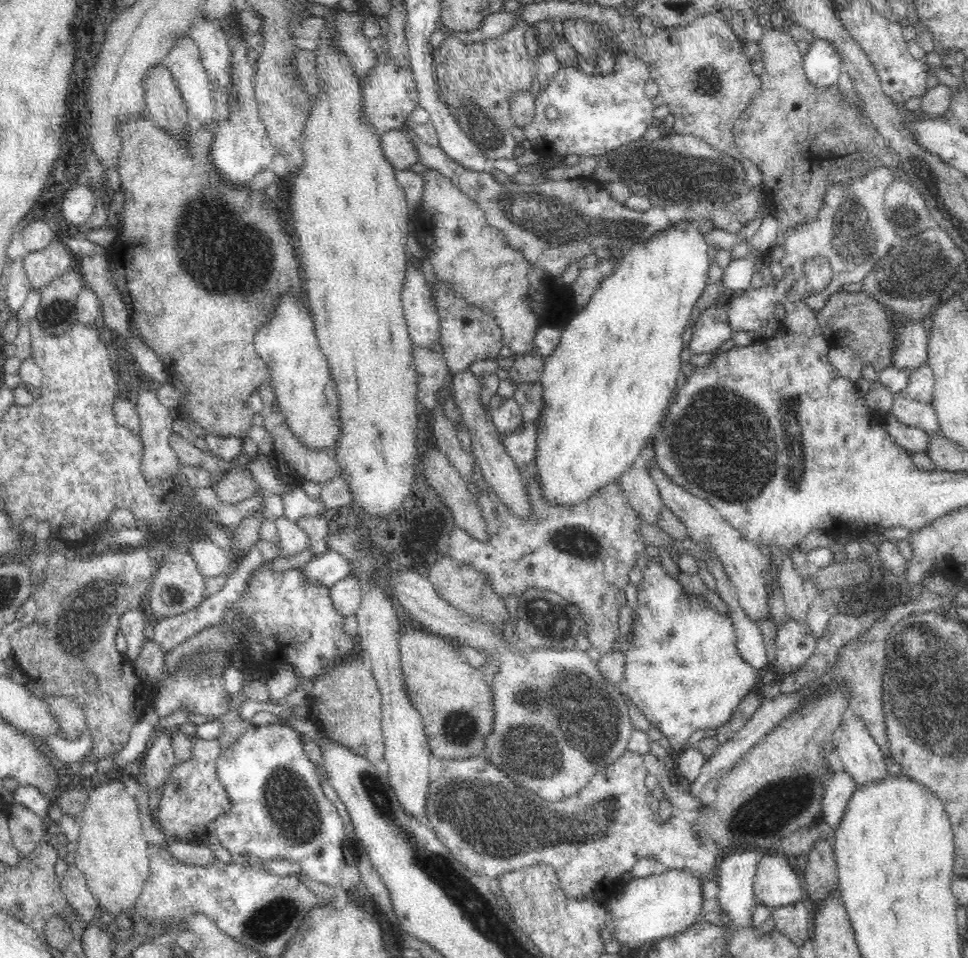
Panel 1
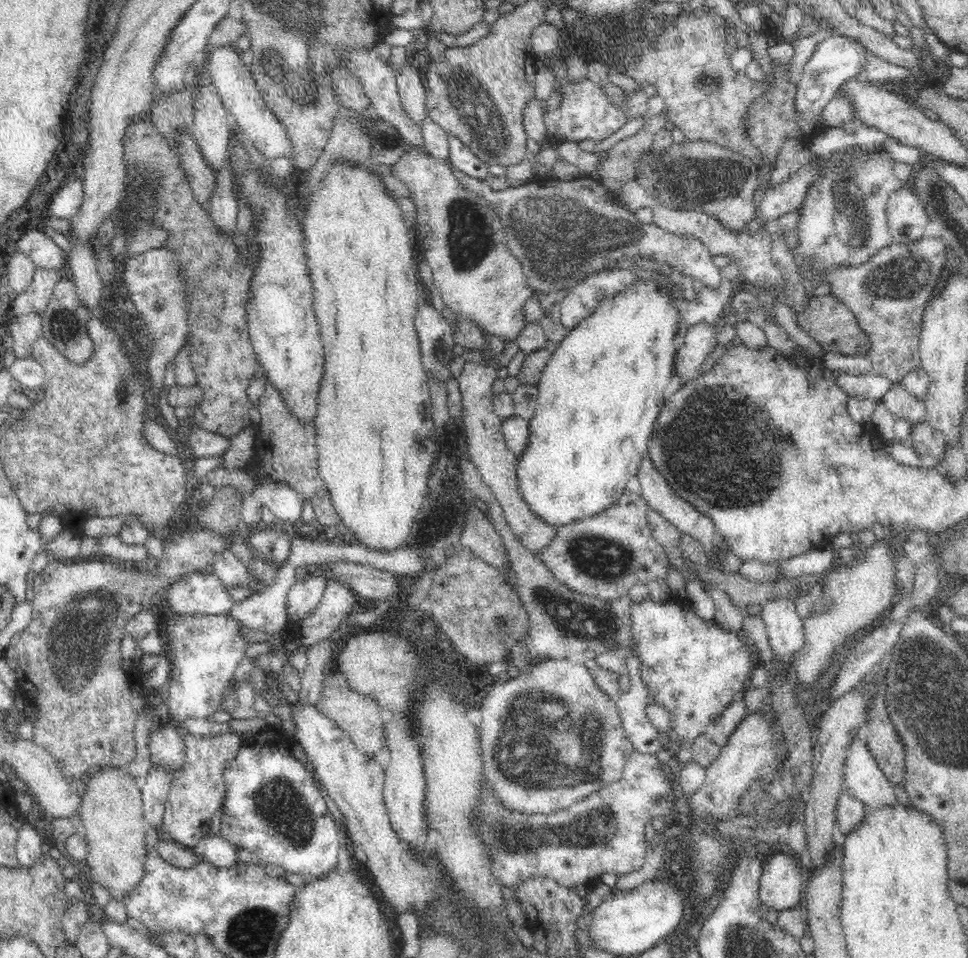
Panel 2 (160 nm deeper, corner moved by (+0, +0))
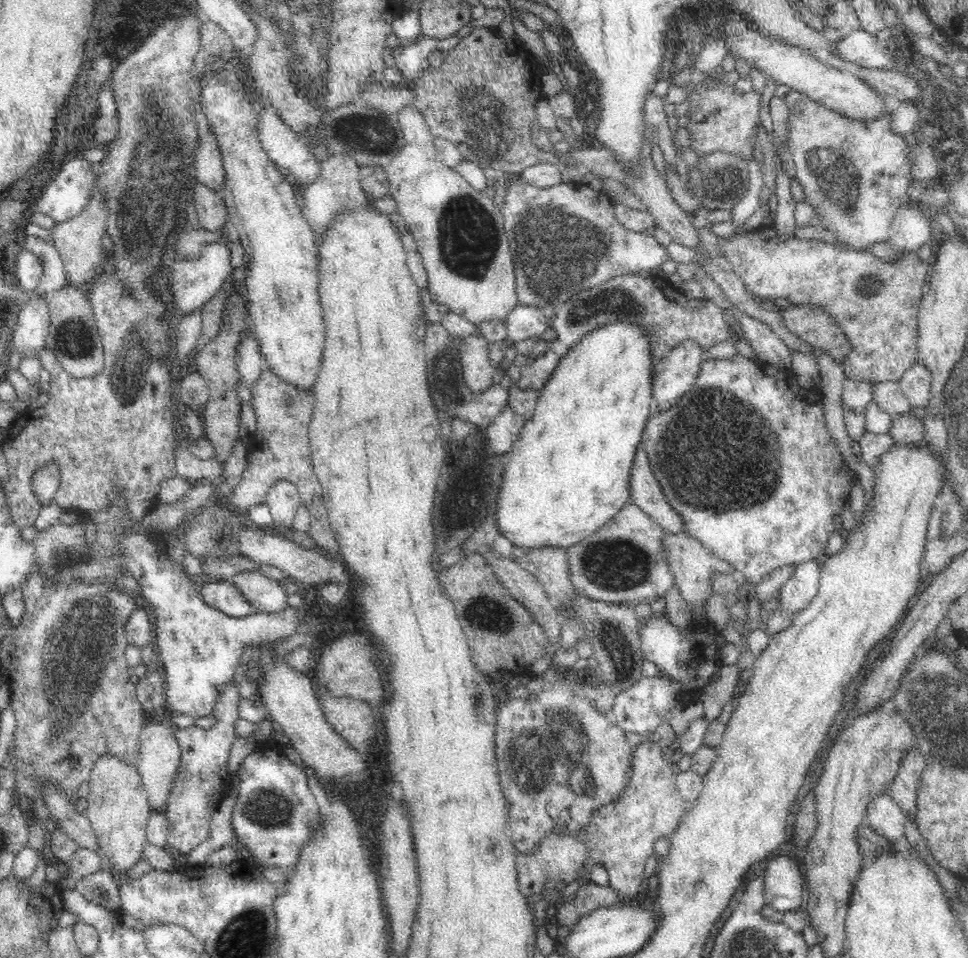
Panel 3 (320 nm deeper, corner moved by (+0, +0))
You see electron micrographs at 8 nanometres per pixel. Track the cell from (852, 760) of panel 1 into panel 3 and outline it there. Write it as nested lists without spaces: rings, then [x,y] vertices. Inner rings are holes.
[[[889,793],[870,800],[866,820],[878,836],[889,840],[891,844],[904,838],[906,816]]]

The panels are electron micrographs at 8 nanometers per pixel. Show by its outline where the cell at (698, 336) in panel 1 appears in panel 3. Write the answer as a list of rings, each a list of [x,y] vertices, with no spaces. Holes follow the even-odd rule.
[[[691,338],[680,342],[664,358],[653,364],[650,413],[672,408],[688,392],[701,369],[703,350]]]

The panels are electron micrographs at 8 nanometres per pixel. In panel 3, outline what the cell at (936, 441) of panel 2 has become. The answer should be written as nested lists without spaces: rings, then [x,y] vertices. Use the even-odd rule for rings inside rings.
[[[913,412],[892,416],[888,435],[898,446],[917,447],[927,443],[924,439],[924,423]]]

